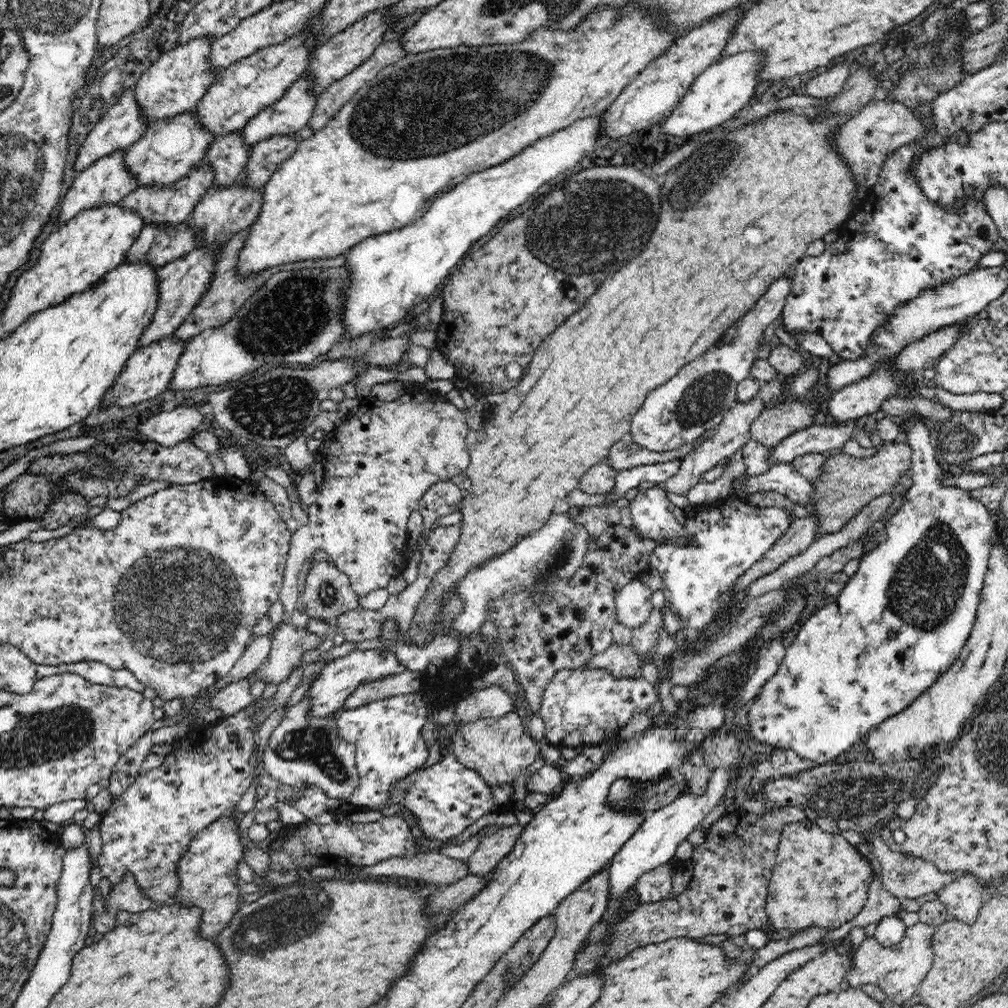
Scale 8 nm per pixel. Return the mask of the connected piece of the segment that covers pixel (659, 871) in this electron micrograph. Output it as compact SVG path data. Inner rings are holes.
M672 859L669 863L657 866L644 873L636 883L636 894L644 902L658 902L669 896L672 878L684 861Z

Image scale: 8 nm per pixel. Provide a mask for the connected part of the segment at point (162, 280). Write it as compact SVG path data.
M192 249L188 254L178 260L169 262L156 269L156 281L158 281L158 305L152 318L152 323L144 330L139 339L139 349L154 342L160 342L164 338L171 337L173 333L184 323L190 312L198 305L204 292L208 290L208 280L214 272L214 262L218 258L220 249Z

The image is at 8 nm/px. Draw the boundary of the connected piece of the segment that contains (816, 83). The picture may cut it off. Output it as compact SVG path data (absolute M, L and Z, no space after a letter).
M855 60L848 64L838 64L830 68L828 72L818 74L816 78L813 77L806 84L806 94L814 98L827 98L827 96L835 96L842 92L844 83L848 80L854 65Z

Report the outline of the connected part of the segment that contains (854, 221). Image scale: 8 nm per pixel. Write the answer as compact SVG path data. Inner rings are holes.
M914 140L888 152L880 166L876 184L843 222L846 234L826 243L820 256L806 255L793 266L791 296L781 316L784 331L794 341L804 334L819 334L843 360L858 362L871 347L878 330L888 326L890 318L902 304L916 300L928 289L935 289L953 278L982 268L979 267L980 259L1001 238L998 227L985 206L984 196L964 196L964 204L960 208L938 206L929 200L915 176L915 160L932 148L929 146ZM982 227L988 230L985 239L978 235Z

